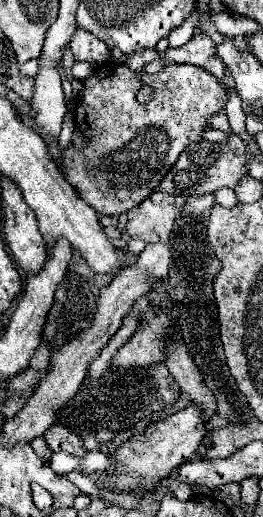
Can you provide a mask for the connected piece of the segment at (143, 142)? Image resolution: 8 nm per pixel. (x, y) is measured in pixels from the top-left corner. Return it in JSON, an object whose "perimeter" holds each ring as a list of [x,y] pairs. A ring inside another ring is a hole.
{"perimeter":[[[106,63],[100,65],[90,77],[84,79],[82,99],[76,107],[76,129],[84,135],[86,145],[82,149],[66,149],[62,151],[62,167],[66,181],[78,191],[80,199],[96,209],[98,215],[118,217],[134,209],[140,201],[144,201],[168,173],[168,169],[176,163],[178,155],[190,145],[202,141],[206,129],[210,129],[210,119],[216,113],[224,111],[228,101],[228,87],[222,85],[212,73],[192,67],[192,65],[176,65],[168,63],[160,73],[146,75],[134,73],[122,63]],[[142,83],[154,87],[154,99],[146,105],[136,101],[136,93]]]}

